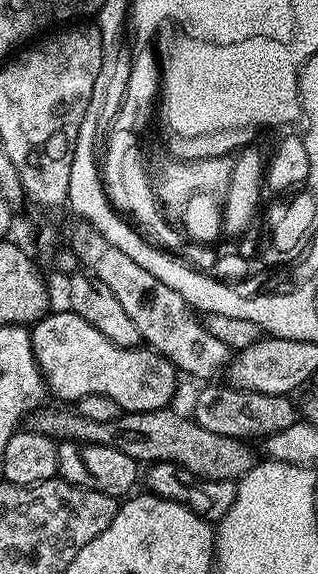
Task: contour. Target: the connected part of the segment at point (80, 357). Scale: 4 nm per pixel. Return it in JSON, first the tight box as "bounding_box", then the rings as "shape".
{"bounding_box":[31,309,180,413],"shape":[[[69,309],[53,311],[41,316],[33,324],[31,332],[34,359],[38,363],[38,370],[42,372],[49,394],[53,398],[55,395],[58,399],[77,401],[89,395],[103,395],[104,397],[112,397],[112,401],[116,401],[118,408],[126,413],[165,411],[173,404],[170,402],[173,401],[174,394],[178,391],[180,372],[164,356],[142,345],[121,347],[108,341],[108,337],[104,337],[104,333],[100,333],[100,329],[92,329],[92,325],[88,325],[88,321],[84,321],[84,317],[80,317],[75,311]]]}

